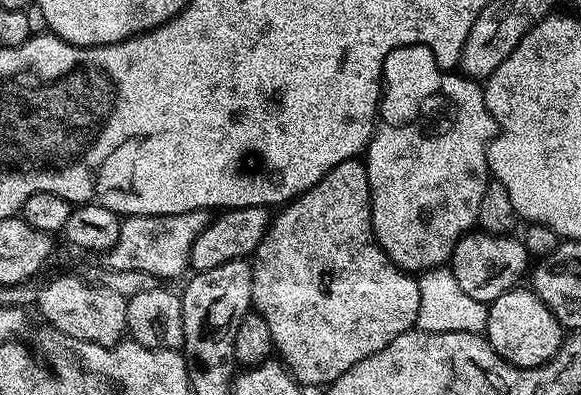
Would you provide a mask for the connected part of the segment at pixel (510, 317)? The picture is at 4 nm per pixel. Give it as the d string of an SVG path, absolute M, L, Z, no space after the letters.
M531 289L501 293L487 308L485 338L506 363L515 367L540 367L548 363L565 342L565 330L554 313Z

